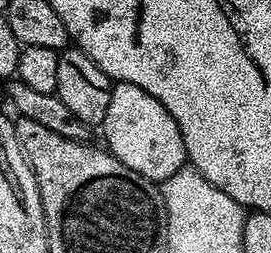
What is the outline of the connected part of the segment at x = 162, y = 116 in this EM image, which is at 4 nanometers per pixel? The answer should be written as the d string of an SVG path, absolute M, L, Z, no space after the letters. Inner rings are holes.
M115 82L109 96L109 109L105 112L105 120L101 127L102 141L125 168L133 168L137 176L148 178L150 182L162 184L173 172L188 165L185 152L185 140L181 136L181 128L173 116L145 88L137 88L137 84Z

